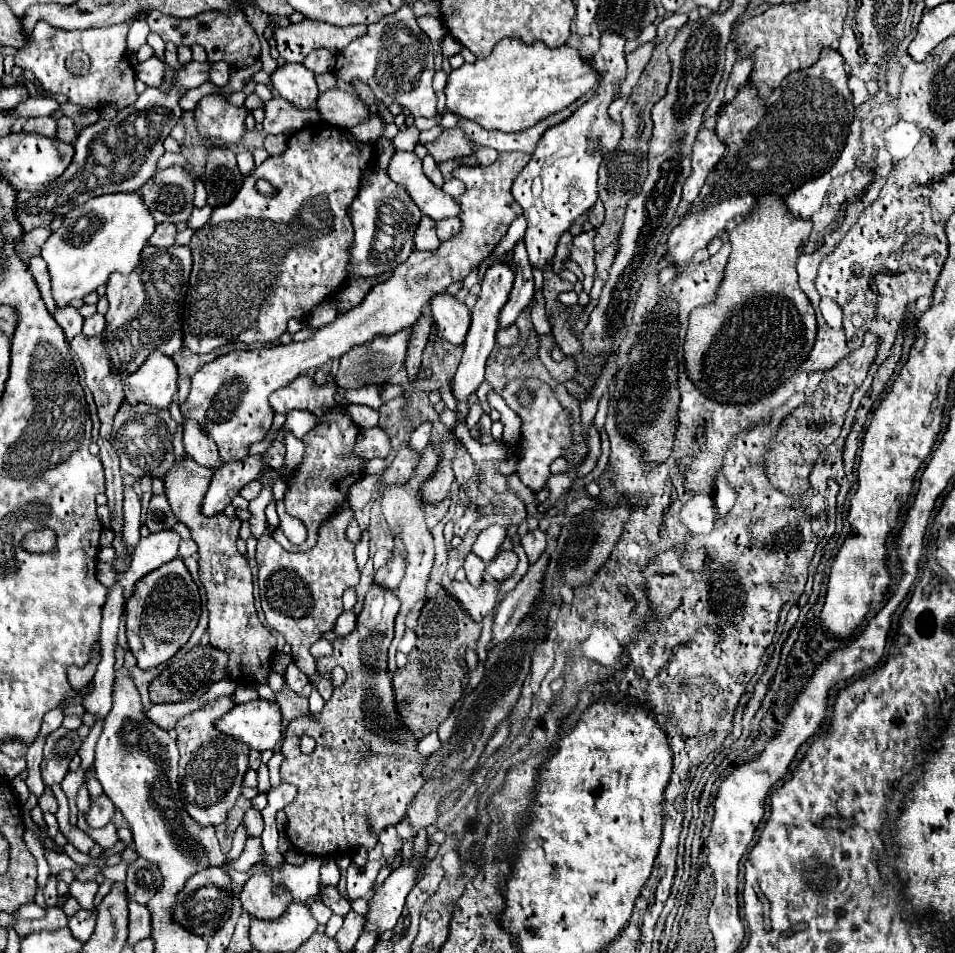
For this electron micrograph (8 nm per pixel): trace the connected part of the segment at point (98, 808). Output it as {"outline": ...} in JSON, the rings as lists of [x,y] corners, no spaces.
{"outline":[[[99,795],[97,799],[91,799],[89,809],[85,811],[85,821],[89,827],[105,827],[113,817],[115,805],[107,799],[107,795]]]}

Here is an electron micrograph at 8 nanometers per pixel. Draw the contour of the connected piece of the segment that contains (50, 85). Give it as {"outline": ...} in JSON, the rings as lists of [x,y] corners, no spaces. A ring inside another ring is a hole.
{"outline":[[[39,21],[33,29],[35,43],[31,47],[25,47],[15,55],[15,65],[21,69],[31,71],[43,85],[45,91],[61,93],[71,103],[79,107],[91,107],[101,109],[103,105],[117,103],[121,109],[131,105],[137,99],[135,93],[135,71],[129,65],[127,53],[125,53],[125,41],[127,41],[127,23],[103,27],[103,29],[57,29],[47,25],[45,21]],[[75,49],[81,49],[89,53],[91,57],[91,69],[83,77],[75,77],[65,69],[65,59]]]}

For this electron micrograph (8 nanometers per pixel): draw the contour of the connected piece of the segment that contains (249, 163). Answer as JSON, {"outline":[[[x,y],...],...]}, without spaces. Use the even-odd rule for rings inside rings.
{"outline":[[[241,151],[241,153],[237,153],[237,163],[239,163],[239,169],[241,169],[243,175],[249,175],[249,173],[253,171],[253,167],[255,167],[253,157],[251,157],[251,151]]]}

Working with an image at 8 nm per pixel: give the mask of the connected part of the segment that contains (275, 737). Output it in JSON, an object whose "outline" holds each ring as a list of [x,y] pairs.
{"outline":[[[255,699],[233,707],[223,715],[217,725],[219,731],[245,741],[251,749],[275,749],[283,739],[283,717],[277,701]]]}

